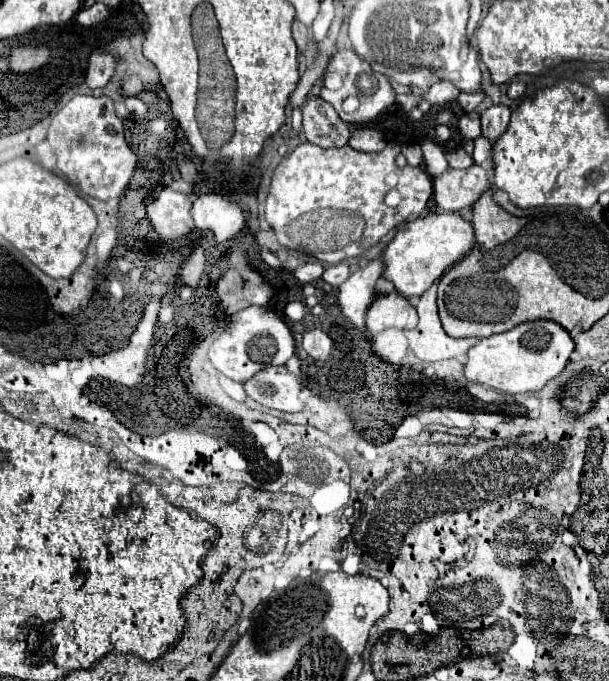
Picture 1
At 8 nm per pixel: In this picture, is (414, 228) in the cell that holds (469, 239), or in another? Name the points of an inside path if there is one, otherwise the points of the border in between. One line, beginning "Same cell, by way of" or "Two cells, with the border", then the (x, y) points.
Same cell, by way of (435, 231)

